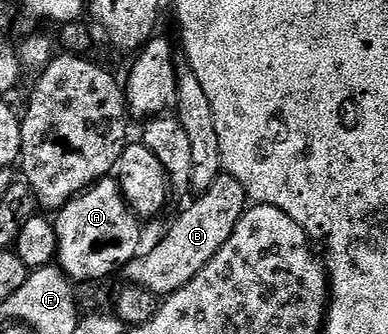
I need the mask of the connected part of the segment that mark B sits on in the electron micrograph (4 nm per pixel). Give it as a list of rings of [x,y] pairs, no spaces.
[[[224,172],[213,179],[213,187],[209,187],[209,191],[198,194],[194,199],[196,201],[172,223],[167,237],[161,238],[148,253],[147,250],[140,252],[121,270],[122,276],[127,276],[130,284],[148,289],[160,299],[181,291],[181,287],[192,281],[203,270],[205,263],[209,263],[213,255],[225,247],[225,241],[229,235],[233,235],[237,223],[249,208],[245,187],[241,187],[233,175]]]

